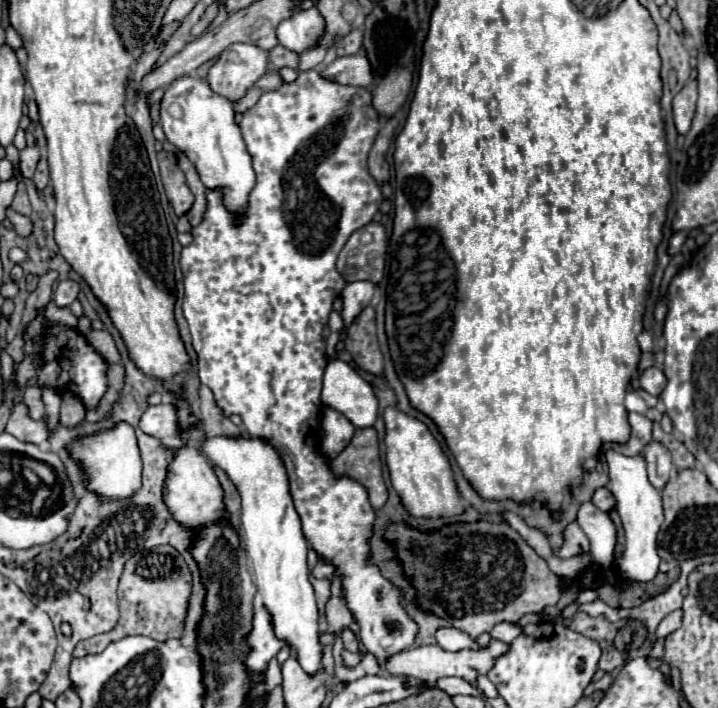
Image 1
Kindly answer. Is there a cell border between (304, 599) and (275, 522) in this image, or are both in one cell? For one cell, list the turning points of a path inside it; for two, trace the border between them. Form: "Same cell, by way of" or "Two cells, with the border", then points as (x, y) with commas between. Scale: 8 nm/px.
Same cell, by way of (302, 577), (281, 543)

